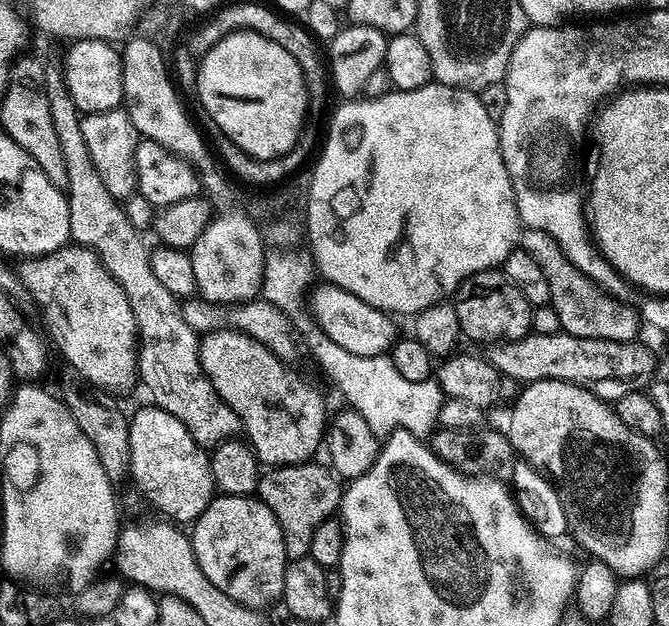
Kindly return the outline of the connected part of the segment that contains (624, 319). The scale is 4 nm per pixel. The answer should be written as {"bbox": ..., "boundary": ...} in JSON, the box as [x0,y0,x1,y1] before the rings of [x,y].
{"bbox":[519,228,642,342],"boundary":[[[524,228],[520,234],[519,247],[524,248],[526,254],[530,254],[530,258],[534,258],[534,262],[538,262],[538,266],[542,266],[542,274],[546,274],[546,278],[550,282],[551,306],[558,314],[558,322],[563,331],[578,338],[602,338],[603,340],[623,340],[625,342],[632,342],[637,339],[636,331],[642,328],[642,321],[637,309],[635,307],[627,308],[626,305],[619,304],[616,300],[611,300],[606,293],[599,292],[588,281],[589,277],[585,273],[578,271],[570,260],[566,258],[566,254],[562,254],[558,242],[554,242],[554,238],[550,238],[550,234],[546,234],[542,230]]]}

